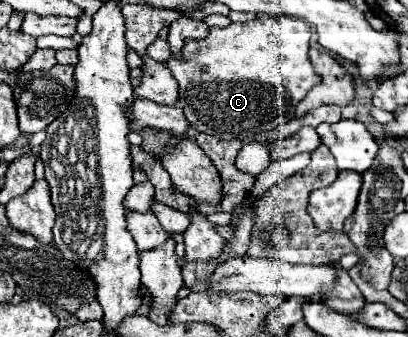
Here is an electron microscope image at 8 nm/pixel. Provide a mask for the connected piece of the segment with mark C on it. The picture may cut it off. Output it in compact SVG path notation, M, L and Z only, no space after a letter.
M257 16L245 24L229 24L227 28L211 28L203 40L185 40L181 58L171 56L167 68L179 82L179 106L193 128L217 138L253 140L295 116L295 106L305 98L305 92L321 78L315 74L307 50L311 42L311 28L307 22L291 16Z

